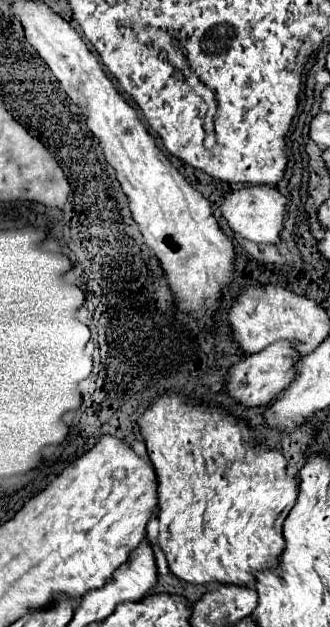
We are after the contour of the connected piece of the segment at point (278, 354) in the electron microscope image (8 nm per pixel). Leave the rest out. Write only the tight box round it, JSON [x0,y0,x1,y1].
[229,341,301,407]

